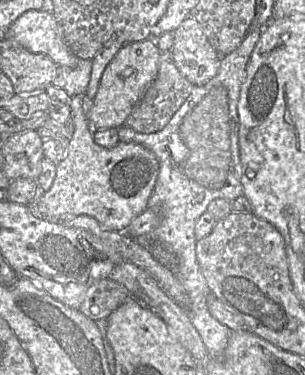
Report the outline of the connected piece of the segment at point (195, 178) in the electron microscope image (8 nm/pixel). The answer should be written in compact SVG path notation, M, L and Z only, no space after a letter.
M251 28L241 45L232 53L221 56L220 68L215 77L202 86L194 86L187 100L173 115L169 123L155 133L139 133L121 126L118 128L120 142L134 142L152 151L159 162L159 173L147 207L160 207L161 221L152 235L168 244L178 258L175 275L185 288L189 297L189 316L194 328L201 336L210 358L220 358L225 351L231 330L218 322L209 312L208 296L211 294L201 272L196 256L195 226L199 218L207 211L214 199L226 199L230 202L244 195L241 183L241 161L239 153L239 115L238 102L241 86L246 79L246 66L251 57L263 28Z

